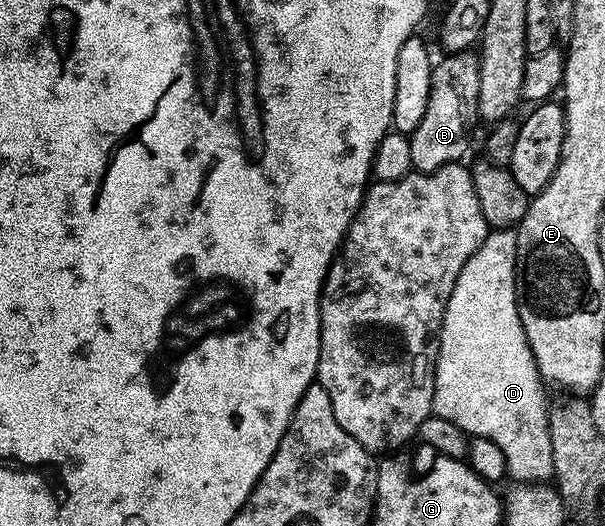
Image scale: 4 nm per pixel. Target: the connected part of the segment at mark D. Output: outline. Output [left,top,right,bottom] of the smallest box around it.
[432,228,554,484]

